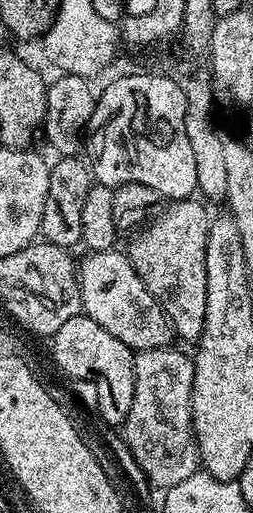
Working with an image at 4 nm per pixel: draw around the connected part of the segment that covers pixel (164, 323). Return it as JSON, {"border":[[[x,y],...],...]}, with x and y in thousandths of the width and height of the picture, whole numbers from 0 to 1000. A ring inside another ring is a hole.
{"border":[[[375,491],[308,513],[324,610],[383,624],[415,647],[462,655],[522,686],[636,678],[680,665],[684,645],[660,610],[542,538],[518,505],[486,491]]]}

